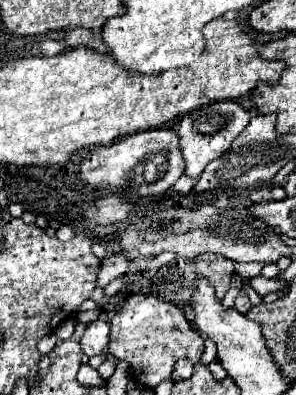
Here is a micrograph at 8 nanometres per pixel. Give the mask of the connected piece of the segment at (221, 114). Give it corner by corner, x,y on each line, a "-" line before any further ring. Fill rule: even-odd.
216,101
212,105
196,109
194,113
188,113
178,125
180,147
186,161
186,175
198,177
210,161
218,159
222,153
230,149
230,143
246,129
248,123
250,123
250,113
240,103
232,101

